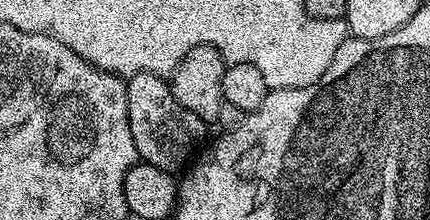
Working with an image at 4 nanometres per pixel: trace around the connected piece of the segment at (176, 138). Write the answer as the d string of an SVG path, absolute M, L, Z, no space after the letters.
M155 74L128 75L125 91L131 140L135 140L138 159L155 168L177 172L181 165L184 167L194 157L193 149L200 144L207 123L195 116L195 112L187 112L187 108L175 100L172 85L164 77Z

